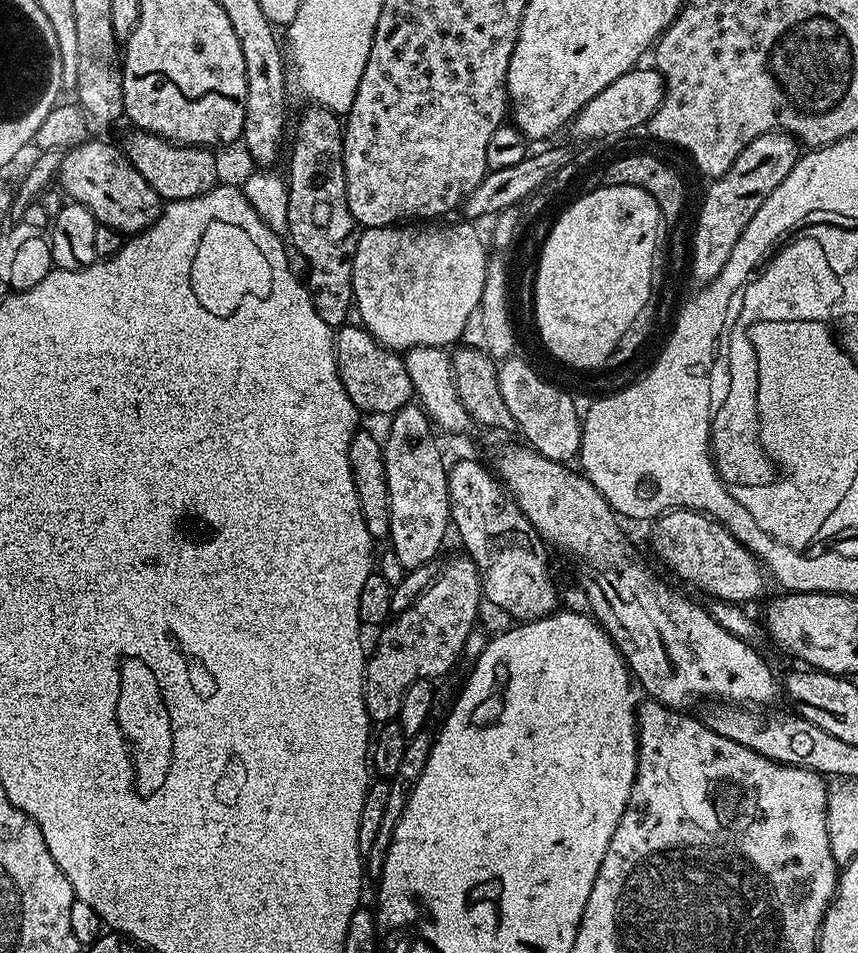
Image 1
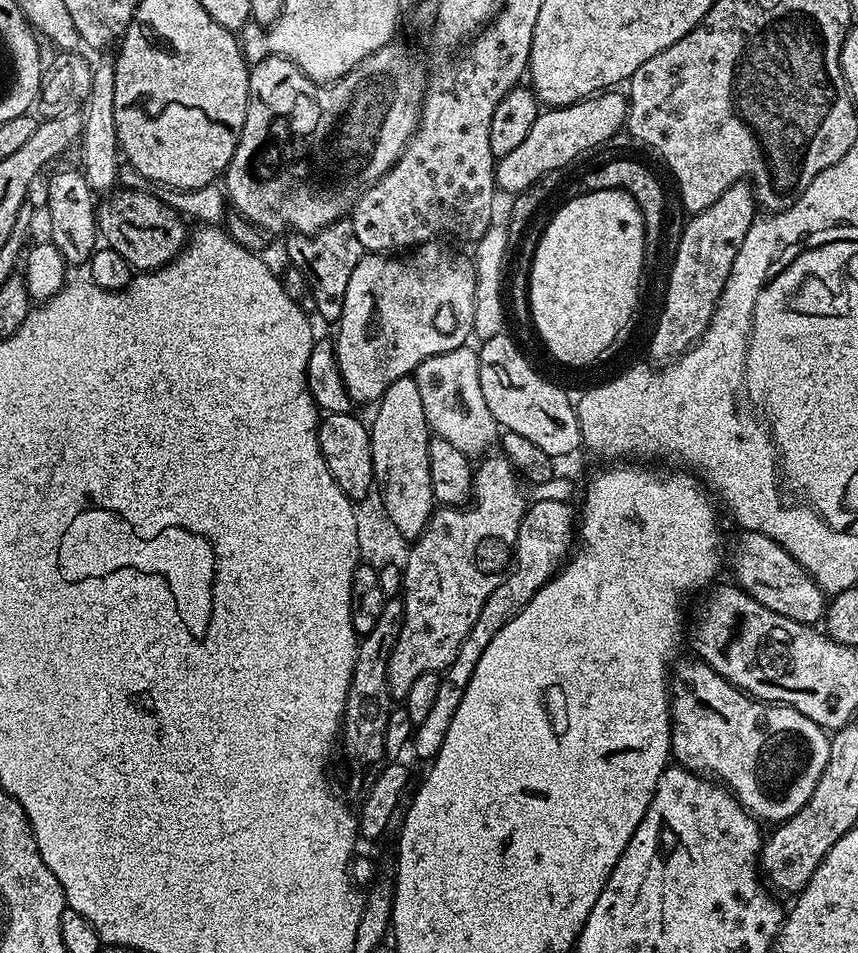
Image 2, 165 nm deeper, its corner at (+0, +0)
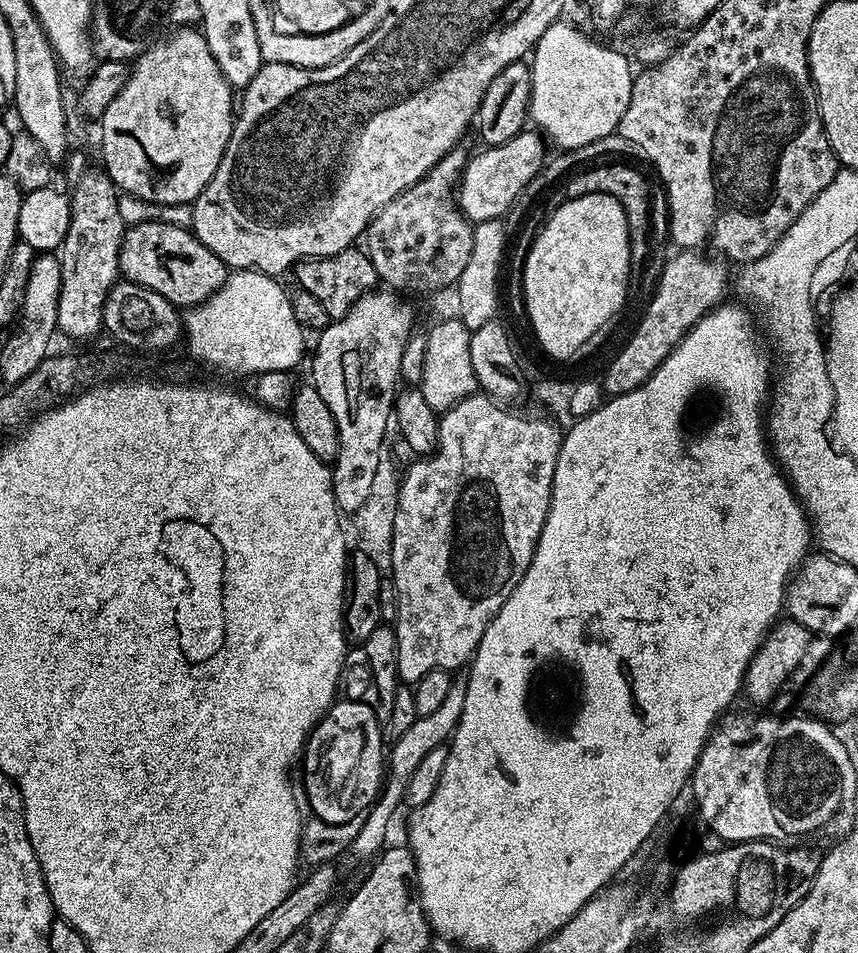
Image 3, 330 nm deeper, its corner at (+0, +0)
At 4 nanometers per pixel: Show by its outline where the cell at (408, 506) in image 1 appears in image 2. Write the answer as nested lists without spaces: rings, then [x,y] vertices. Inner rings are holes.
[[[403,376],[387,387],[380,397],[374,420],[370,422],[371,454],[374,458],[375,485],[386,512],[408,542],[415,542],[435,507],[430,483],[429,442],[432,433],[425,418],[415,377]]]

